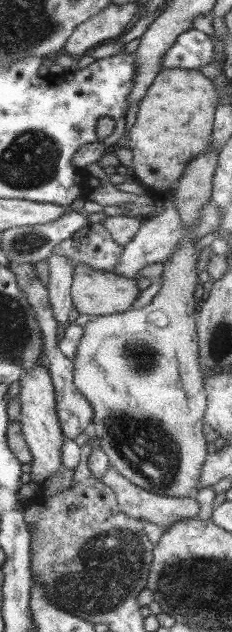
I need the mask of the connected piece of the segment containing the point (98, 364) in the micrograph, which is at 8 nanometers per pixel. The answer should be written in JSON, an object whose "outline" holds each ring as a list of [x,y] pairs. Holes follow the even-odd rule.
{"outline":[[[186,239],[180,247],[173,252],[173,255],[165,261],[164,272],[161,275],[163,277],[163,283],[158,294],[152,299],[152,301],[137,310],[127,310],[111,315],[97,315],[94,316],[90,322],[87,322],[84,328],[84,336],[77,348],[74,363],[74,384],[77,390],[86,397],[93,409],[93,420],[91,421],[94,427],[95,436],[101,443],[101,448],[105,451],[110,466],[113,467],[117,473],[127,478],[133,485],[149,491],[159,496],[167,497],[187,497],[193,496],[198,489],[199,476],[201,476],[201,470],[203,470],[203,464],[207,458],[207,441],[203,433],[203,425],[205,425],[204,418],[207,408],[207,391],[204,386],[204,373],[200,368],[200,351],[198,350],[198,333],[196,330],[196,315],[201,304],[195,301],[193,294],[195,288],[200,284],[196,267],[197,257],[201,249],[197,248],[197,242],[199,239]],[[155,309],[161,309],[167,317],[169,317],[169,325],[163,328],[154,326],[147,315]]]}

